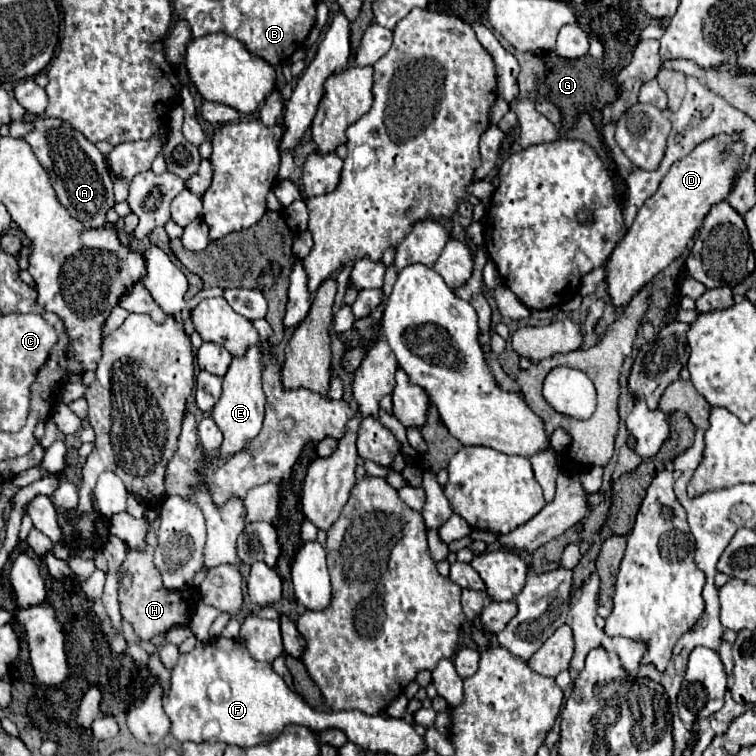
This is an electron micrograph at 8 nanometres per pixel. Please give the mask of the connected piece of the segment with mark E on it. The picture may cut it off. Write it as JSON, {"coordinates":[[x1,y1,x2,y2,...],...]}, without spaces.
{"coordinates":[[265,318,253,320,255,330,259,330,259,342,249,346,243,356,233,356,233,362,223,376,223,396,215,404,211,416,219,430,223,432,225,440,221,446,221,456,233,456,241,452,249,440,253,440,263,424,263,406,265,406,265,394,261,388,261,374,263,374,263,350,269,346,269,336,273,334,269,322]]}

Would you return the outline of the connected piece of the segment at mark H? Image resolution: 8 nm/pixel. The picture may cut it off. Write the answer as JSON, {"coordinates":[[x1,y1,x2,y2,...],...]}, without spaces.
{"coordinates":[[149,528,147,538,145,538,145,548,143,550,129,550,125,562,121,564,121,574,131,576,131,586,119,590,119,606,121,606,121,616,129,620,135,628,135,632,143,640,151,640,159,632,167,632,173,626,187,626,195,608,195,602,199,600,199,592,195,586,187,586,183,590,169,590,163,584,161,572,155,568,153,562,153,552,157,548,157,534,153,528]]}

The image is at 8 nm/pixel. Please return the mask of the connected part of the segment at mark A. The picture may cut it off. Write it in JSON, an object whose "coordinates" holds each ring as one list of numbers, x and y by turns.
{"coordinates":[[57,118,37,120,35,130,27,134,25,140,33,148,33,154,37,156,39,164,49,174,59,204,75,220,79,220,85,226,85,230,105,226,105,216,109,208,113,208,113,180,109,178,103,154,97,150,97,146,89,142,81,132,73,130,73,126]]}

